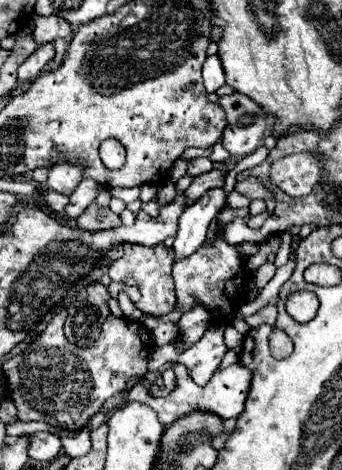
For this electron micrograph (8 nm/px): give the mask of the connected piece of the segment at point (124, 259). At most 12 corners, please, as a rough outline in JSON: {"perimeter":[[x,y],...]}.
{"perimeter":[[128,245],[108,271],[132,279],[134,305],[148,315],[174,309],[174,253]]}

